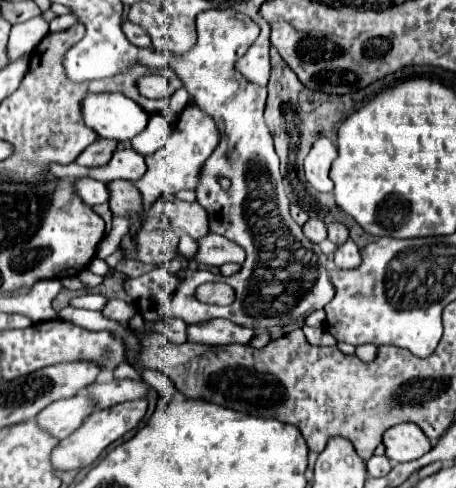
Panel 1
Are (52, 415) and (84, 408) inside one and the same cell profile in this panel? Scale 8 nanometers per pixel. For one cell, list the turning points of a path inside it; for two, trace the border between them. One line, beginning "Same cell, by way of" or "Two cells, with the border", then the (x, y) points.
Same cell, by way of (68, 407)

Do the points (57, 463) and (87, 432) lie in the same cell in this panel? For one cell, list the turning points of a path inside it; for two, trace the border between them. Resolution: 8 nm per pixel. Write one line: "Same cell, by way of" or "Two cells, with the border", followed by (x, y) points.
Same cell, by way of (75, 448)

